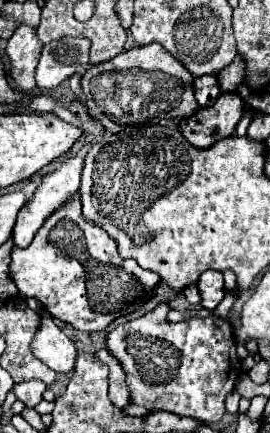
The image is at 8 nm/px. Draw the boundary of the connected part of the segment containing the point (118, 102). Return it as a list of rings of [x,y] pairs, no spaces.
[[[150,43],[146,47],[122,51],[106,63],[92,65],[82,75],[80,85],[90,115],[106,129],[116,131],[116,125],[154,125],[160,119],[190,117],[198,109],[192,79],[194,75],[166,53],[160,43]]]

